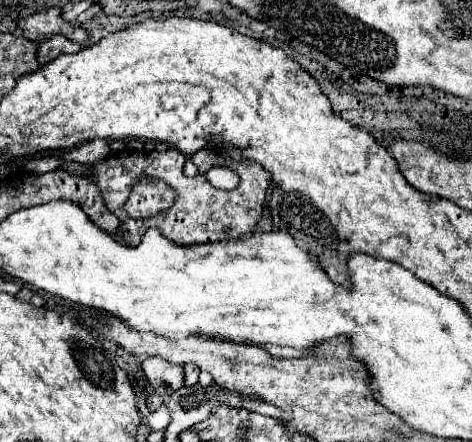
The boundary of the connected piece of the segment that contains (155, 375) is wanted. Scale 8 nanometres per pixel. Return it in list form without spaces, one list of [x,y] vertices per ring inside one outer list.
[[[153,356],[153,358],[145,358],[141,366],[149,384],[161,396],[171,396],[175,390],[183,386],[183,366],[179,364],[171,364],[163,358]]]

